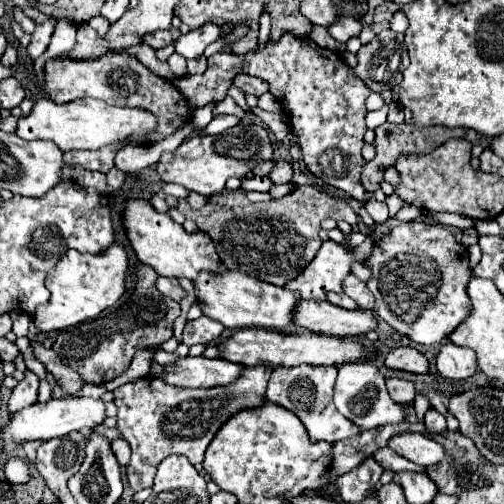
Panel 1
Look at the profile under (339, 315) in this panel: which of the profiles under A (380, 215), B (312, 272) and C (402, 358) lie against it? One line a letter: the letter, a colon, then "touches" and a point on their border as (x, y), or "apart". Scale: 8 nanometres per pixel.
A: apart
B: touches (314, 299)
C: apart

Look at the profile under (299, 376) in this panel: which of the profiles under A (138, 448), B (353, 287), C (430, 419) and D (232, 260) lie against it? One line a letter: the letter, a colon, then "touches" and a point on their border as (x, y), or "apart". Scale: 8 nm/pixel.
A: touches (267, 385)
B: apart
C: apart
D: apart

